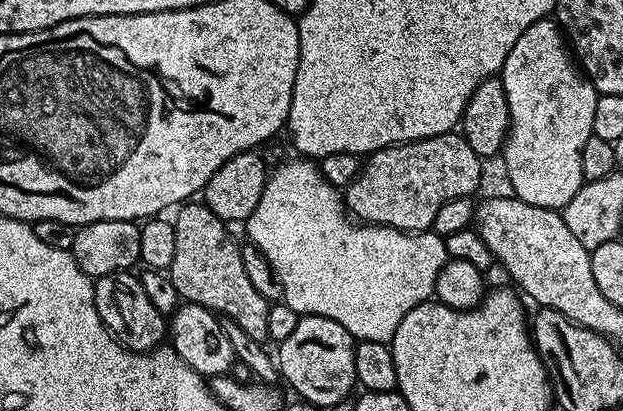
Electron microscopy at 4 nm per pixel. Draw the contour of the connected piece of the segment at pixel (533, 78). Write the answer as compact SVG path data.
M551 18L533 22L533 26L529 26L529 30L525 30L525 34L521 34L521 38L517 38L517 42L513 42L513 50L509 50L509 58L505 58L503 63L501 79L505 86L505 98L509 102L509 118L511 119L511 128L507 131L507 141L503 143L501 153L503 168L507 171L508 182L511 183L510 191L519 199L524 200L526 204L562 210L573 198L573 194L577 194L577 190L585 183L581 170L581 150L585 150L585 142L589 142L589 138L593 135L593 114L597 110L600 93L596 92L595 87L591 85L590 80L587 79L578 63L573 59L568 45L565 43L563 29Z

